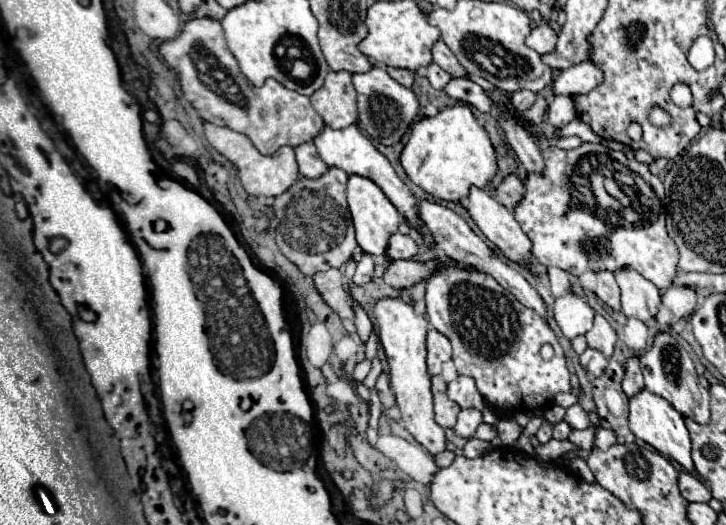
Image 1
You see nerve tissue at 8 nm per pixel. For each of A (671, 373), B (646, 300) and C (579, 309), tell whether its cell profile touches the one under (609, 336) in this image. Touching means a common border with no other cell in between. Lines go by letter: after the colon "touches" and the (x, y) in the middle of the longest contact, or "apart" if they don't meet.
A: apart
B: apart
C: touches (592, 323)

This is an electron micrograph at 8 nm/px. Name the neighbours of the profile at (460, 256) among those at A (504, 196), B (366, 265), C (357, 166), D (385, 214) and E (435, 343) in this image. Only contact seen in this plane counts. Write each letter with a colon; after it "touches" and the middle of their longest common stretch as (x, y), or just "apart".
A: apart
B: apart
C: touches (426, 225)
D: apart
E: apart

